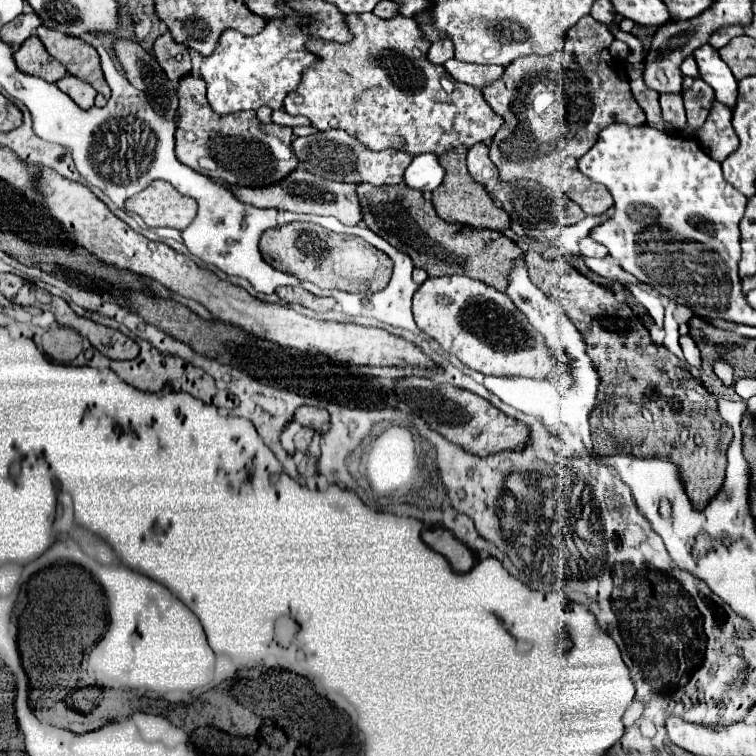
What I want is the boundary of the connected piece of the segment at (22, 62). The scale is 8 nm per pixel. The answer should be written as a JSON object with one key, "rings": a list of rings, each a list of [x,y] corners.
{"rings":[[[34,34],[14,52],[14,60],[22,72],[40,76],[48,82],[56,82],[66,76],[66,68],[46,52],[44,44]]]}

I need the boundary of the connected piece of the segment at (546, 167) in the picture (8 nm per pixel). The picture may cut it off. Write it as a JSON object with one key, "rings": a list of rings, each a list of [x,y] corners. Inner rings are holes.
{"rings":[[[584,16],[568,30],[556,54],[514,60],[506,66],[504,78],[484,88],[486,102],[504,118],[504,126],[490,144],[490,160],[498,168],[500,182],[538,182],[556,194],[568,196],[588,216],[600,216],[612,208],[608,190],[576,170],[578,158],[594,146],[596,134],[606,126],[616,122],[628,126],[646,124],[646,114],[632,96],[624,64],[608,54],[612,40],[614,36],[602,22]],[[540,90],[554,92],[556,100],[546,112],[536,114],[532,100]]]}

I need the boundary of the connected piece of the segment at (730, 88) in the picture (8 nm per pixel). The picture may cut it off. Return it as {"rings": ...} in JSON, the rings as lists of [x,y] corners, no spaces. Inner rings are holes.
{"rings":[[[704,44],[694,52],[694,58],[700,68],[700,78],[714,88],[716,100],[728,108],[734,108],[738,100],[738,82],[728,64],[718,56],[716,48]]]}

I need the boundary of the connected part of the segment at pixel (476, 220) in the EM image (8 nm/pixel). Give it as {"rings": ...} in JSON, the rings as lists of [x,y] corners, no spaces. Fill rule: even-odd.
{"rings":[[[460,146],[456,150],[450,150],[448,154],[442,154],[440,166],[446,170],[442,184],[432,192],[432,206],[436,214],[450,224],[466,224],[472,228],[484,228],[484,230],[502,230],[510,228],[510,218],[508,214],[490,198],[490,194],[474,182],[474,178],[468,174],[466,168],[466,148]]]}

